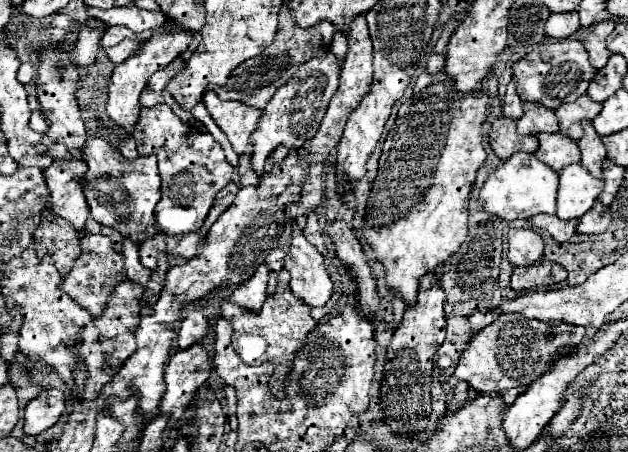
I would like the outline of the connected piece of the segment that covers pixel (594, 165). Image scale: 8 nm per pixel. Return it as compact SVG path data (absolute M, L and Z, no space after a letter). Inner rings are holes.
M582 121L582 129L584 129L584 135L582 135L582 139L578 139L578 147L582 153L580 165L586 167L590 171L590 175L600 177L602 175L602 161L606 157L606 147L600 141L600 135L594 131L590 121Z

